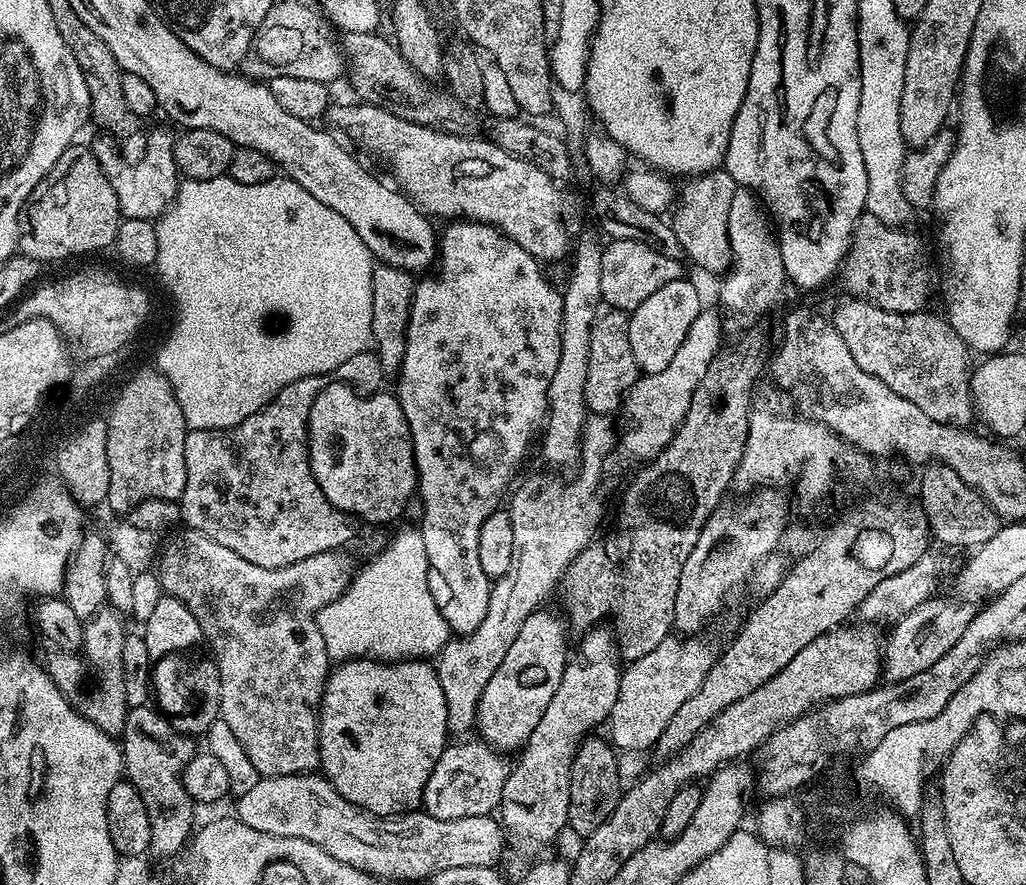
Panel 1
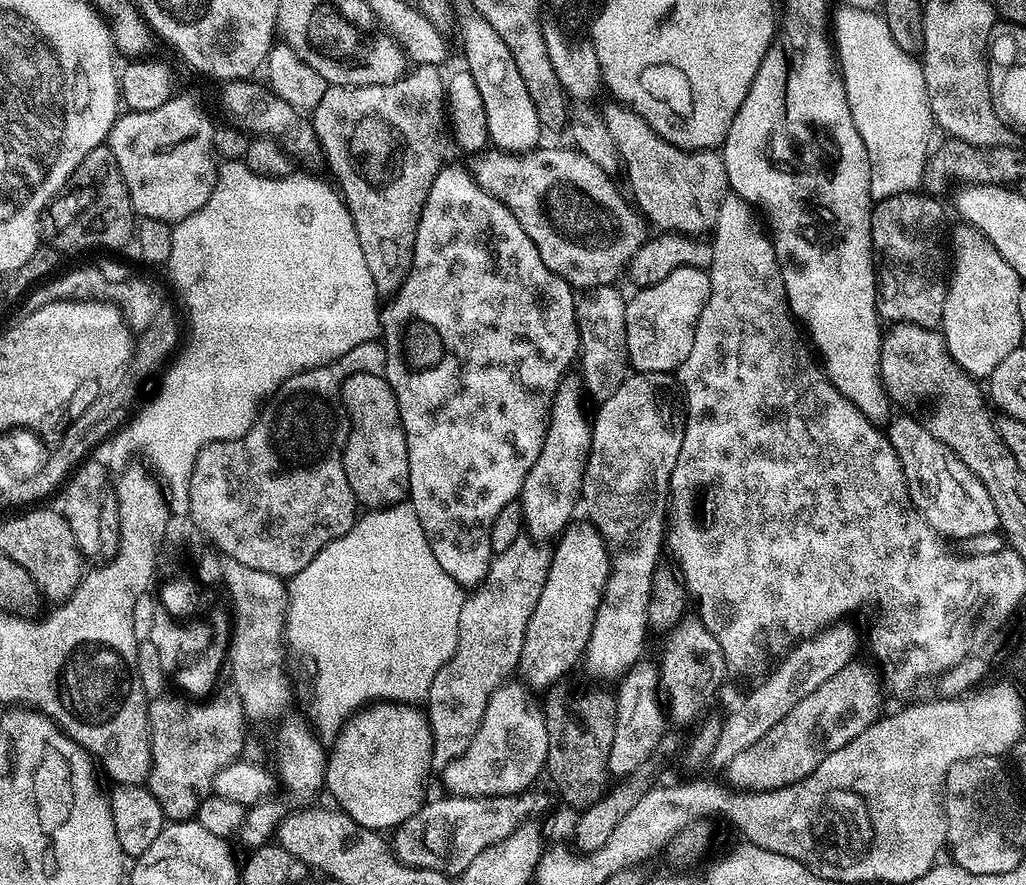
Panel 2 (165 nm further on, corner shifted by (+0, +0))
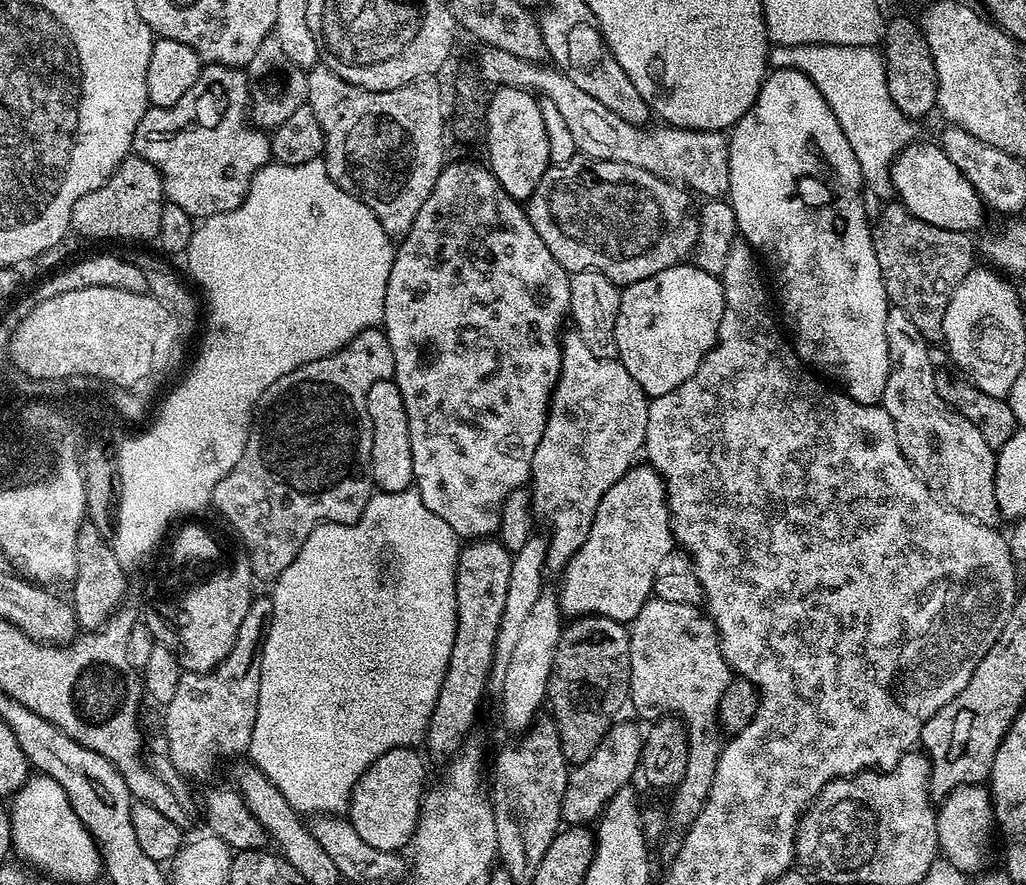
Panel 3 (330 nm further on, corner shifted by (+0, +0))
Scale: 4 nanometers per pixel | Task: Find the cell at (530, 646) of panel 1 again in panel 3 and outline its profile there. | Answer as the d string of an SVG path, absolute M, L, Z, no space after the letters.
M637 463L602 494L586 542L559 577L561 613L568 618L595 614L631 622L653 595L655 576L673 550L672 515L668 512L664 477L647 463Z

